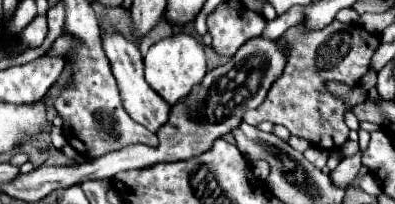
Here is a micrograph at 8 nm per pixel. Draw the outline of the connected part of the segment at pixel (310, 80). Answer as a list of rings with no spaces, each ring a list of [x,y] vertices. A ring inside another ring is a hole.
[[[333,21],[321,31],[305,31],[295,25],[283,35],[283,39],[291,45],[287,67],[269,89],[267,99],[257,109],[245,113],[245,123],[279,123],[285,125],[291,135],[307,139],[313,147],[339,149],[349,137],[349,127],[343,121],[347,105],[341,97],[329,93],[327,83],[337,81],[351,89],[357,87],[361,77],[371,69],[371,57],[379,47],[379,37],[367,33],[361,25],[345,31],[343,23]]]

